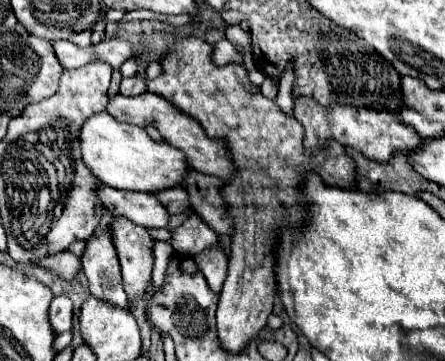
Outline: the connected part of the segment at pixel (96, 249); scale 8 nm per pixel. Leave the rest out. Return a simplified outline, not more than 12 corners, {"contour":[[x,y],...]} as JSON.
{"contour":[[108,230],[86,242],[94,298],[130,310]]}

